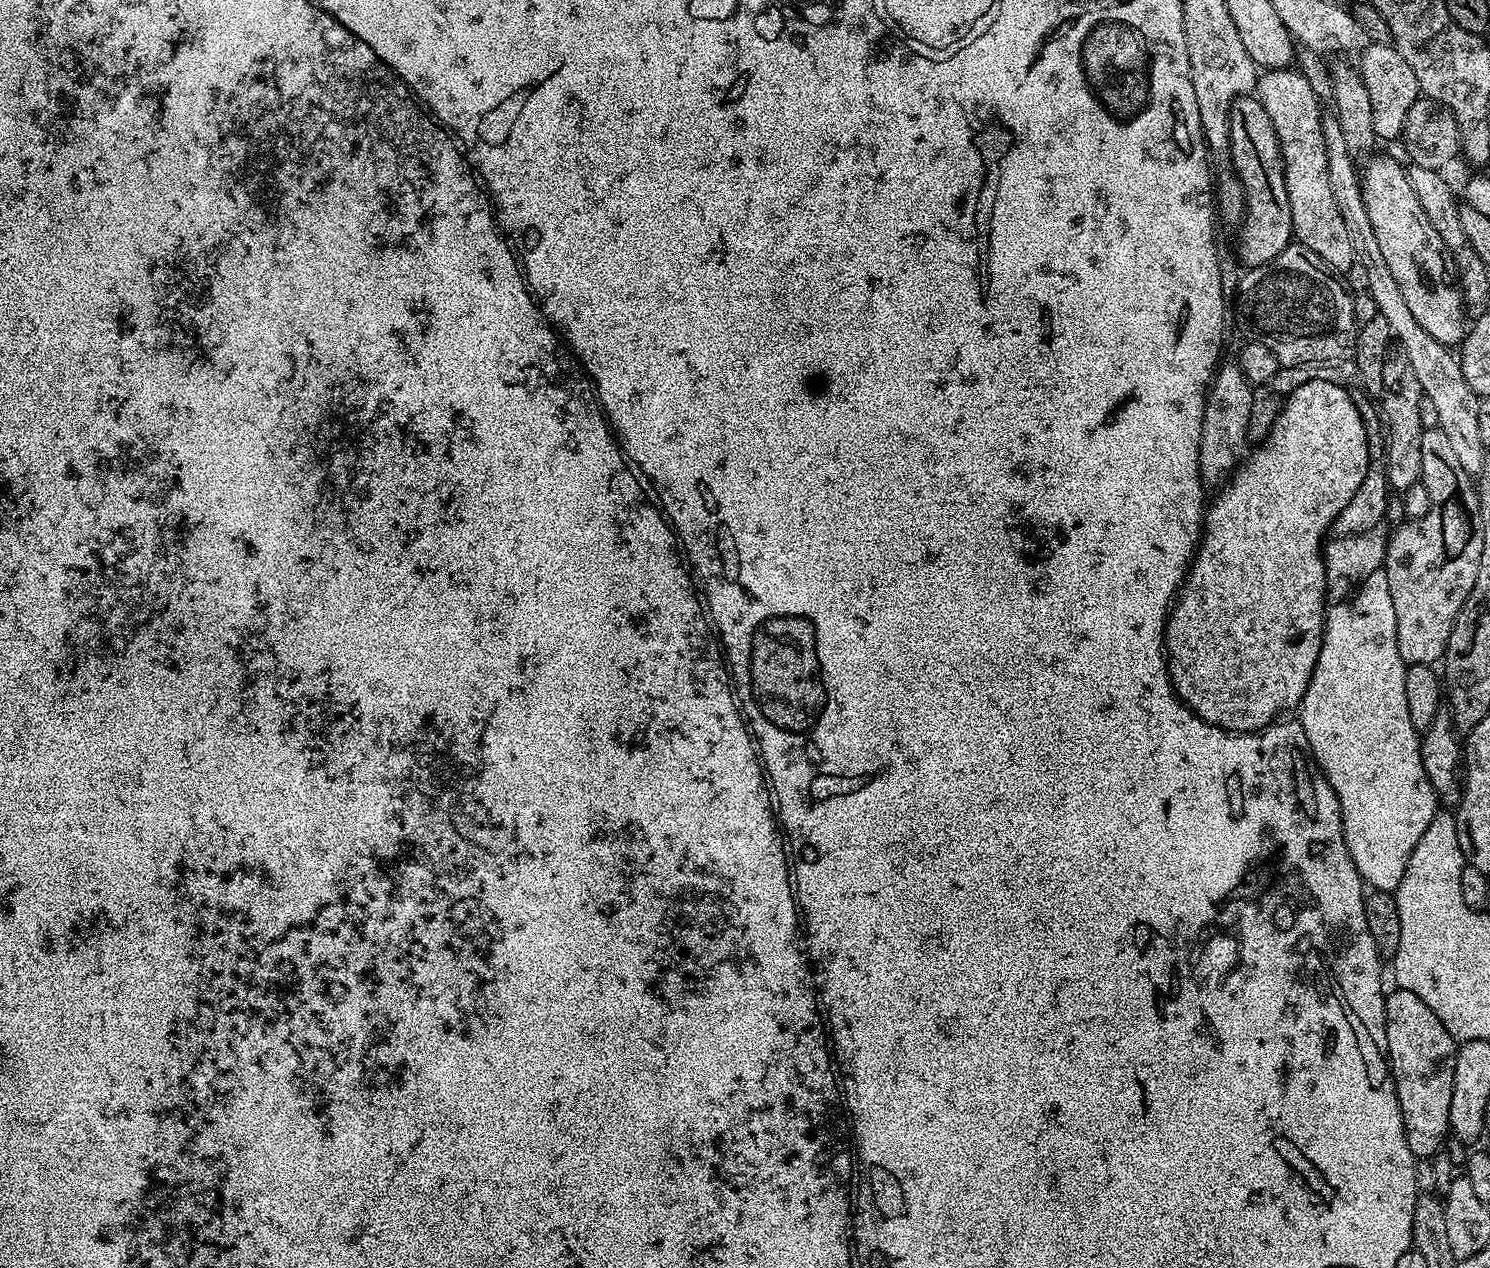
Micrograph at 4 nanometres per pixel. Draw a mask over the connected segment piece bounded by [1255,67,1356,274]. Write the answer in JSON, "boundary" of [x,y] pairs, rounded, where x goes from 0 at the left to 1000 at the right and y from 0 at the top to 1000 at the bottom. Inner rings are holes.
{"boundary":[[[869,53],[850,54],[844,62],[842,75],[847,80],[850,90],[852,90],[855,106],[858,106],[859,124],[862,129],[863,156],[866,156],[868,187],[872,192],[879,196],[881,203],[887,209],[891,210],[895,215],[904,216],[906,210],[910,207],[910,204],[909,203],[909,197],[906,194],[903,175],[901,175],[901,169],[898,169],[898,162],[895,159],[895,152],[893,151],[891,128],[890,126],[890,109],[887,106],[887,83],[885,76],[882,74],[881,69],[877,65],[874,58],[871,57]]]}

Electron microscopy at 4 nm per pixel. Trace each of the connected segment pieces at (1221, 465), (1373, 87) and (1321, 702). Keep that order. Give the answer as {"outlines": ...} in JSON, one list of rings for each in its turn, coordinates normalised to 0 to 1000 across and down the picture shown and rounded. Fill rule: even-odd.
{"outlines":[[[[819,286],[817,289],[808,317],[807,349],[805,349],[805,378],[809,382],[819,383],[826,376],[839,353],[840,317],[842,308],[832,286]]],[[[919,34],[917,37],[912,42],[911,53],[917,74],[919,74],[919,87],[922,87],[922,106],[926,112],[939,111],[942,106],[942,97],[946,84],[949,84],[949,80],[954,76],[952,62],[949,62],[949,55],[946,55],[944,46],[941,46],[934,34]]],[[[926,448],[922,450],[922,453],[919,453],[919,456],[917,456],[904,473],[896,474],[891,480],[889,487],[889,502],[885,513],[885,522],[882,525],[881,534],[877,541],[877,547],[875,551],[872,553],[871,559],[871,567],[877,579],[878,590],[881,592],[881,599],[883,600],[884,606],[889,610],[889,614],[893,617],[893,620],[899,633],[899,644],[902,652],[903,670],[906,670],[906,677],[911,686],[913,693],[919,701],[925,703],[936,704],[938,696],[941,696],[944,680],[946,680],[946,674],[949,674],[949,667],[952,667],[952,661],[954,661],[954,658],[957,658],[957,651],[960,651],[960,648],[964,644],[965,640],[965,629],[960,620],[960,617],[957,614],[957,607],[954,604],[954,581],[952,580],[952,575],[946,569],[946,560],[944,560],[943,526],[942,520],[938,516],[938,497],[936,487],[936,474],[933,472],[933,459],[930,459],[928,448]]]]}

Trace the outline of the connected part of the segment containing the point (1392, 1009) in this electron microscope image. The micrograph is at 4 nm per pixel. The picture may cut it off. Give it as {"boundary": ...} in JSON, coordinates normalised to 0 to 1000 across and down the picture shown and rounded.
{"boundary":[[[940,778],[936,782],[932,782],[929,787],[932,838],[937,853],[944,901],[948,912],[960,913],[968,906],[973,893],[974,841],[979,823],[952,784],[946,784],[946,781]]]}

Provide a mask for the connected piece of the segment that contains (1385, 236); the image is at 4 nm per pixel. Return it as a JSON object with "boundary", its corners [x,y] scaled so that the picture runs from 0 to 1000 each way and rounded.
{"boundary":[[[921,122],[917,127],[918,133],[915,133],[913,149],[929,208],[933,210],[933,216],[936,216],[941,236],[952,257],[954,257],[960,267],[965,267],[965,270],[979,272],[987,258],[987,252],[984,248],[983,231],[973,207],[973,196],[965,188],[962,178],[960,178],[957,166],[954,166],[946,147],[943,130],[940,130],[934,123],[926,122]]]}

